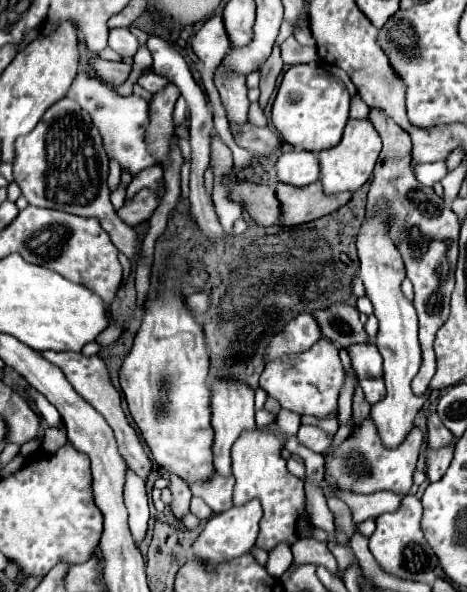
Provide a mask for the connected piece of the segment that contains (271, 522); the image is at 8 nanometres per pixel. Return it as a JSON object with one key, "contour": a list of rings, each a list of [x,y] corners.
{"contour":[[[286,409],[286,416],[279,416],[277,432],[269,432],[265,428],[256,427],[253,431],[241,433],[231,449],[233,461],[233,477],[235,477],[235,491],[233,491],[233,505],[243,505],[251,499],[259,499],[263,505],[263,519],[261,531],[257,537],[257,547],[271,551],[277,543],[283,541],[297,541],[303,537],[311,537],[313,523],[307,515],[305,507],[305,487],[295,477],[285,473],[285,459],[281,459],[281,449],[285,439],[298,432],[301,417]]]}

